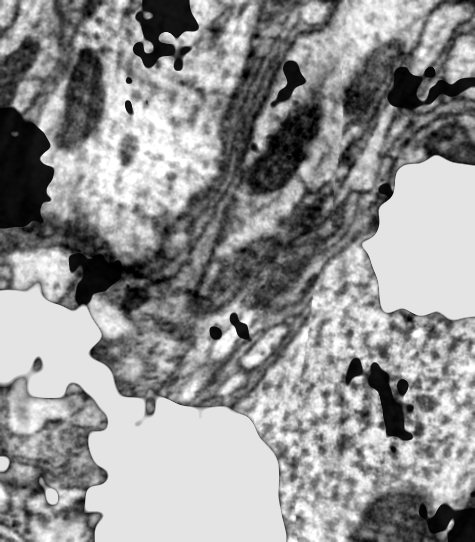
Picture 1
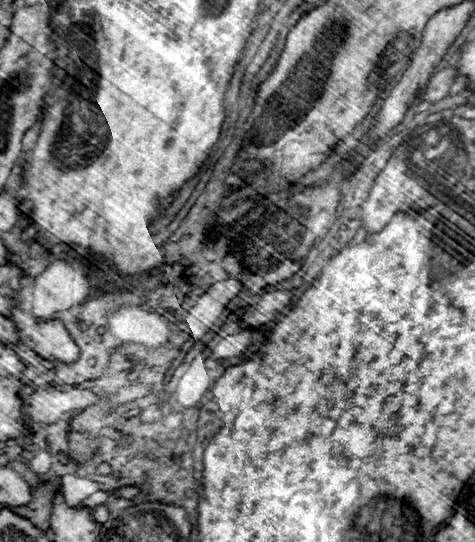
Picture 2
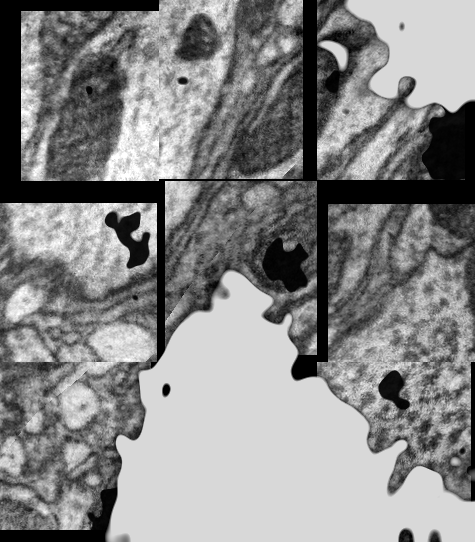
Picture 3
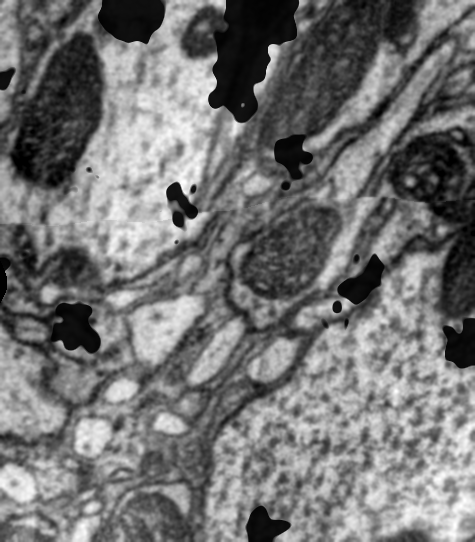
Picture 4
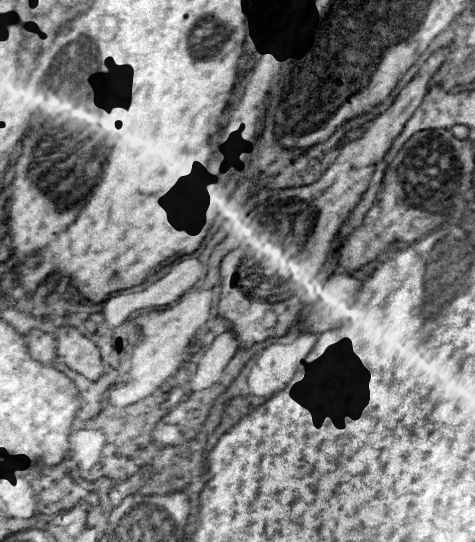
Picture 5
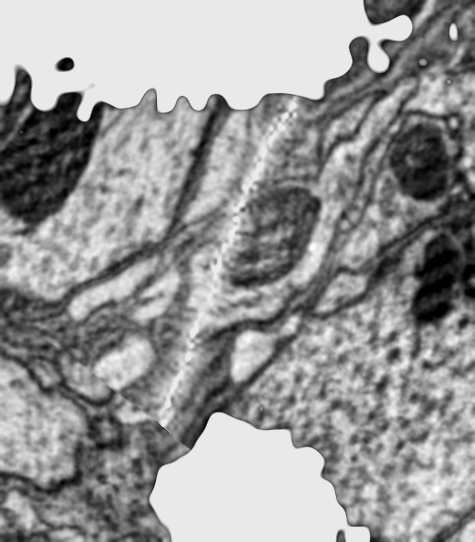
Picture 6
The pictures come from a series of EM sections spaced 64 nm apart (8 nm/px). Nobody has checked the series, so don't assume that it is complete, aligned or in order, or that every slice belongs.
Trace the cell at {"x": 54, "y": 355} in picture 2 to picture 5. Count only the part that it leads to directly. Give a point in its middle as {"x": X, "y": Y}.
{"x": 78, "y": 352}

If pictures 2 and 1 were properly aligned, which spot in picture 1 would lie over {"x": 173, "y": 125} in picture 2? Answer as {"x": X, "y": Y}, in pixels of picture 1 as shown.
{"x": 174, "y": 160}

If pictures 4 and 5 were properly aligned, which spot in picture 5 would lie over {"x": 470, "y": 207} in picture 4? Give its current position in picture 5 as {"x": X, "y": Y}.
{"x": 448, "y": 201}

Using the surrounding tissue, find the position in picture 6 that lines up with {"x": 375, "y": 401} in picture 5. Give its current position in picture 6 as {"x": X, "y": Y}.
{"x": 354, "y": 383}

